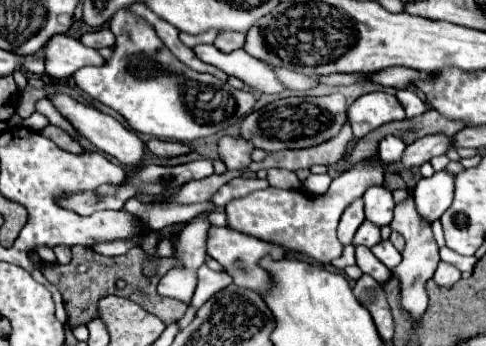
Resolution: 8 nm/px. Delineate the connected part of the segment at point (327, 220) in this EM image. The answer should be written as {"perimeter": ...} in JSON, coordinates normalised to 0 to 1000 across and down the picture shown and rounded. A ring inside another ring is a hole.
{"perimeter":[[[749,460],[733,471],[720,494],[700,500],[683,517],[667,564],[626,558],[617,546],[568,546],[551,540],[465,592],[469,656],[527,691],[543,691],[584,714],[593,731],[626,737],[658,766],[671,766],[704,737],[704,708],[691,685],[691,656],[708,604],[737,569],[749,564],[749,546],[790,529],[790,488],[770,460]]]}

